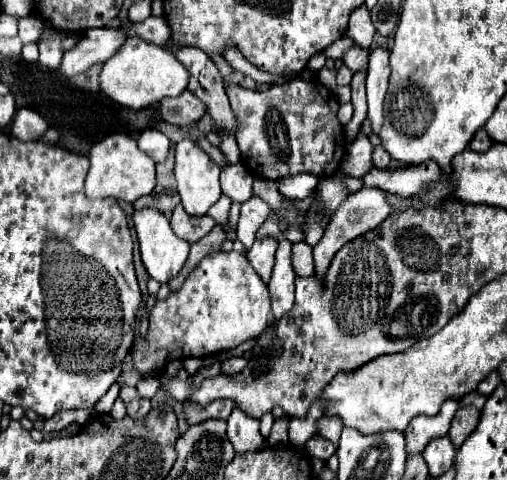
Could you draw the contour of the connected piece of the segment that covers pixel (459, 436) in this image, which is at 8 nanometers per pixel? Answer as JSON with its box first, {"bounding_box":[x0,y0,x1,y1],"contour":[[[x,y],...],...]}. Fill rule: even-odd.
{"bounding_box":[449,406,481,448],"contour":[[[463,406],[457,410],[457,414],[451,422],[451,428],[449,428],[449,438],[457,448],[477,428],[479,418],[481,418],[481,412],[475,406]]]}

